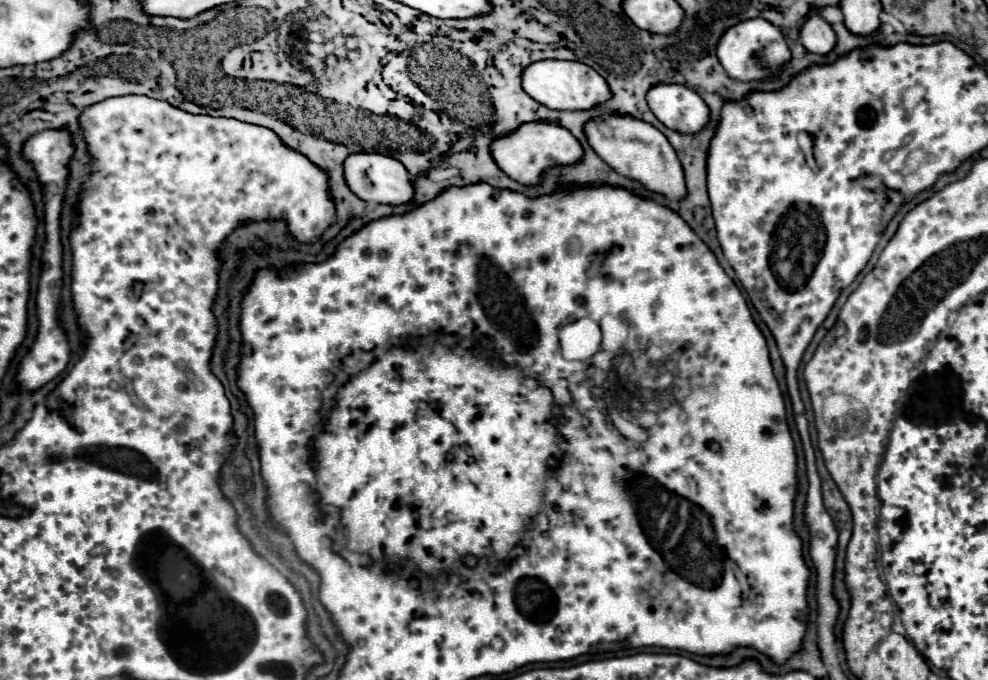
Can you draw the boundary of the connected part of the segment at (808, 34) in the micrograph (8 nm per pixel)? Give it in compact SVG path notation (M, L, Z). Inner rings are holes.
M811 7L801 25L801 45L807 51L825 55L835 47L835 33L831 25L821 17L817 7Z

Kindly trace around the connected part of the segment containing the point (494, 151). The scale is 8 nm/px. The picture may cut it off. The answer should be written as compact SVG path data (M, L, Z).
M549 121L521 123L519 127L515 127L515 131L493 139L489 151L493 161L499 165L499 169L523 185L539 183L541 171L551 165L569 165L579 161L579 157L583 157L583 149L579 141L561 125Z

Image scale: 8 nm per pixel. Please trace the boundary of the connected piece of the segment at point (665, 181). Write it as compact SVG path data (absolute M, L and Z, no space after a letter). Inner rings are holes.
M607 113L587 121L583 131L593 151L617 173L637 179L645 185L645 189L663 193L669 199L683 197L685 193L683 169L679 165L679 159L675 157L675 149L671 149L671 143L667 141L667 137L663 137L663 133L655 125L635 119L631 115Z

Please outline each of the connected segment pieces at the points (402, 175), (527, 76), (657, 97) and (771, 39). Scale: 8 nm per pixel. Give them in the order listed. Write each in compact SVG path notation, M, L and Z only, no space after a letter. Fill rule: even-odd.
M349 153L347 159L343 161L343 175L345 175L347 187L363 201L401 205L401 203L409 203L413 199L413 187L411 187L409 173L391 155L383 155L383 153Z
M541 59L525 67L521 73L521 87L535 101L543 103L549 109L559 109L559 111L589 109L611 95L603 77L597 71L593 71L589 65L579 61L559 61L559 59Z
M657 83L647 91L647 105L653 115L679 133L697 133L709 121L709 107L689 87Z
M755 17L729 27L721 35L717 43L717 57L723 69L727 69L731 77L739 81L761 81L761 79L773 77L781 69L781 65L791 59L791 51L779 27L765 21L763 17Z

